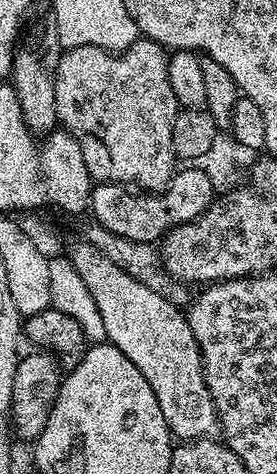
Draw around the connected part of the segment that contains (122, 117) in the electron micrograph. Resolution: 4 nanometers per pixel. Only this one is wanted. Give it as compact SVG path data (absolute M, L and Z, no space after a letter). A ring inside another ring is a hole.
M137 39L128 49L119 51L109 51L102 47L87 45L86 47L74 47L64 49L58 59L56 68L56 78L54 79L54 103L56 104L56 119L62 126L63 132L69 133L82 147L82 159L86 159L86 167L90 171L93 182L107 183L109 185L122 185L125 187L135 187L140 191L149 193L159 193L172 182L172 174L177 172L178 158L174 155L172 144L170 143L170 131L174 123L174 115L178 108L174 99L174 91L170 91L170 81L168 79L168 59L169 54L163 45L157 41L147 39Z

